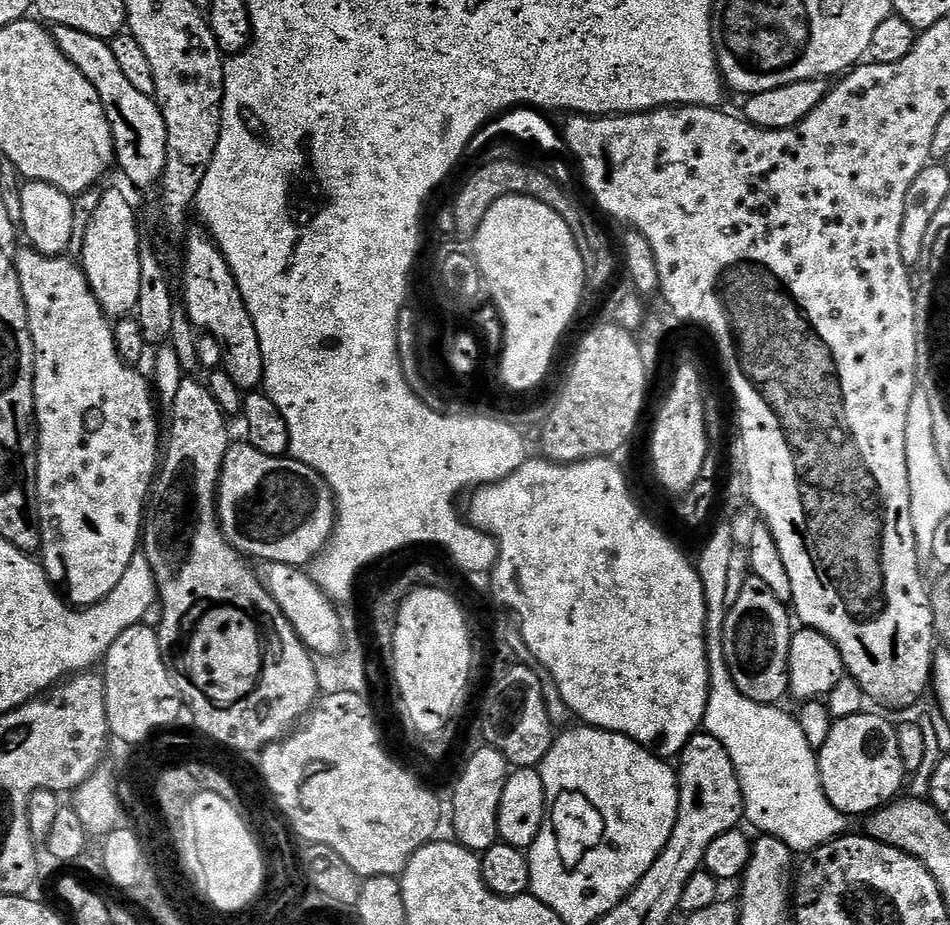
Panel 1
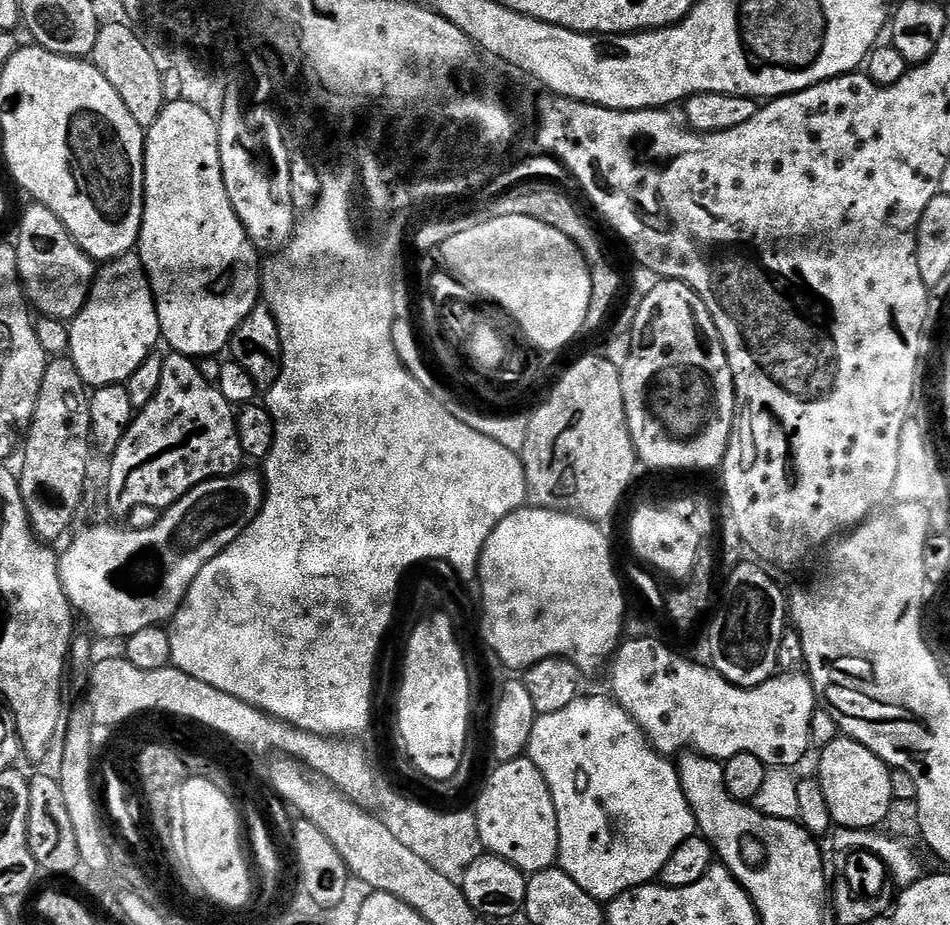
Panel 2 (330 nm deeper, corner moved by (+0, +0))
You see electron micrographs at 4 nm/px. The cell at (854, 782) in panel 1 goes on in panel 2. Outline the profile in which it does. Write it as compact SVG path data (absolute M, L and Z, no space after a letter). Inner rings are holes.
M823 706L817 707L814 718L810 718L811 747L824 748L824 753L820 756L818 779L822 794L826 794L826 806L830 806L832 823L842 828L875 829L894 807L890 790L890 769L857 740L836 740L836 736L840 735L838 722L834 722L834 718Z

